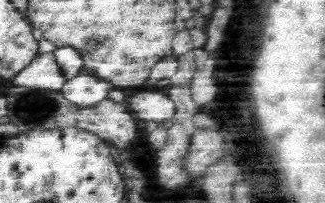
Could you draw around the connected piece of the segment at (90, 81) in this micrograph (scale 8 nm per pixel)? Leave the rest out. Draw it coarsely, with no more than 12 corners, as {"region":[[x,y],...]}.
{"region":[[76,74],[60,91],[72,104],[89,107],[114,86]]}

